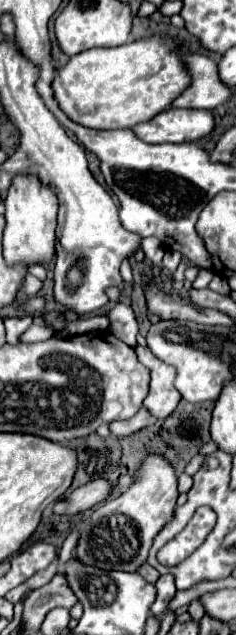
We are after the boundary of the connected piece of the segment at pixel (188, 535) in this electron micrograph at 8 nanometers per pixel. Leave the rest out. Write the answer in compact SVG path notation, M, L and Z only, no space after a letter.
M207 506L197 508L189 524L157 552L159 564L175 566L183 562L191 552L195 552L195 548L199 548L199 544L205 540L205 536L211 532L213 526L215 526L215 512Z

